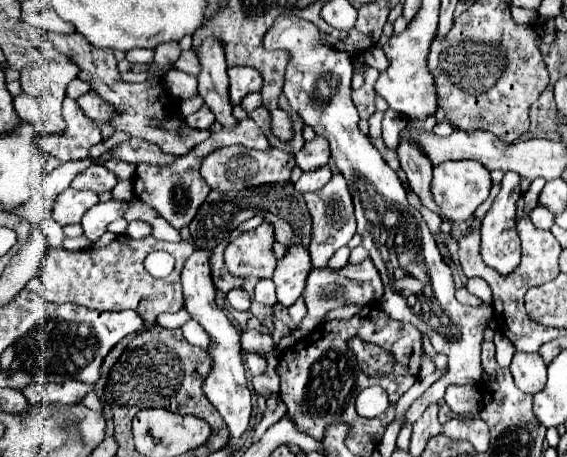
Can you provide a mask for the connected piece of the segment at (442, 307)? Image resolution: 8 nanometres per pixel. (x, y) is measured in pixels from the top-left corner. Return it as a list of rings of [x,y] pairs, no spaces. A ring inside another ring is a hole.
[[[279,16],[265,34],[263,44],[265,50],[287,50],[289,64],[285,72],[283,94],[287,96],[289,106],[303,118],[303,122],[313,126],[319,136],[329,140],[331,158],[349,184],[355,204],[357,232],[363,238],[363,246],[369,250],[385,286],[385,294],[379,300],[381,308],[393,320],[411,322],[417,326],[417,330],[429,338],[433,348],[449,358],[445,376],[431,384],[425,394],[411,404],[405,422],[415,422],[429,404],[443,398],[449,384],[477,386],[481,382],[481,344],[485,338],[485,328],[493,318],[493,308],[485,302],[483,306],[471,308],[455,300],[451,268],[443,264],[441,252],[425,220],[421,218],[419,210],[407,202],[403,182],[395,170],[387,166],[371,140],[359,132],[359,114],[351,100],[351,58],[345,56],[345,52],[329,48],[317,24],[297,16]]]

